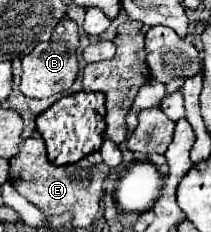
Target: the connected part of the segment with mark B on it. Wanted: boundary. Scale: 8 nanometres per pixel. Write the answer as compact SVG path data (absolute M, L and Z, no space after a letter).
M63 18L55 30L49 42L41 42L35 46L35 50L25 56L23 62L23 74L21 74L21 84L19 90L27 98L49 98L53 94L65 92L71 88L71 84L77 78L77 46L79 46L79 34L77 34L77 24L73 20Z

